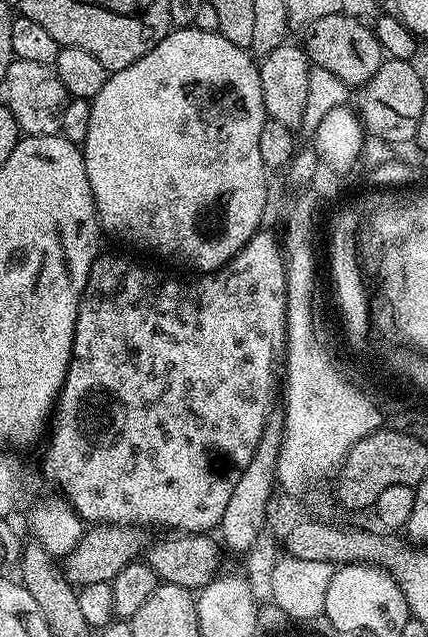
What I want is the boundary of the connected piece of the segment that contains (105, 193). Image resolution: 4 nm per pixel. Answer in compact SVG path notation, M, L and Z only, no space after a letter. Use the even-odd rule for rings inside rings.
M192 27L174 28L143 59L123 67L123 71L109 73L103 83L103 91L91 99L90 123L83 142L87 179L97 208L97 219L106 234L130 241L141 249L150 249L157 257L164 259L168 253L230 253L234 256L262 228L265 204L269 201L269 181L259 155L259 131L266 121L263 91L259 79L259 65L246 50L235 47L222 33L212 33Z

